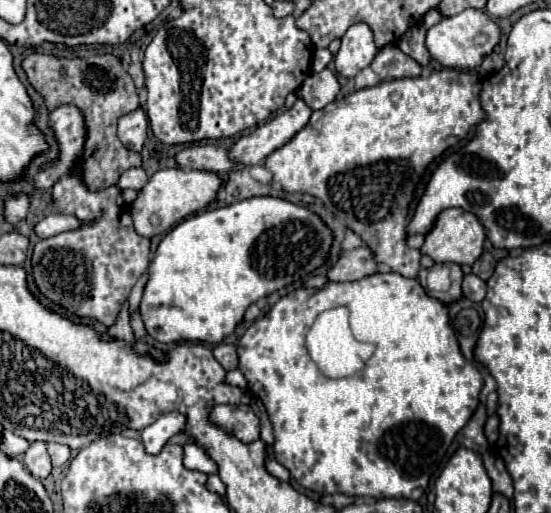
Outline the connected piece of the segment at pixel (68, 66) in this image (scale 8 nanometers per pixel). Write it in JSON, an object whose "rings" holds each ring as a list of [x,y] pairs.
{"rings":[[[30,53],[22,61],[22,69],[30,85],[44,97],[48,111],[54,111],[60,105],[74,105],[80,109],[86,123],[86,143],[82,155],[76,161],[78,173],[90,191],[100,191],[118,183],[120,175],[126,169],[140,167],[140,155],[130,155],[126,147],[120,147],[116,137],[118,117],[134,111],[140,101],[134,89],[130,75],[122,69],[120,61],[114,55],[92,55],[86,59],[60,59],[54,55]]]}

